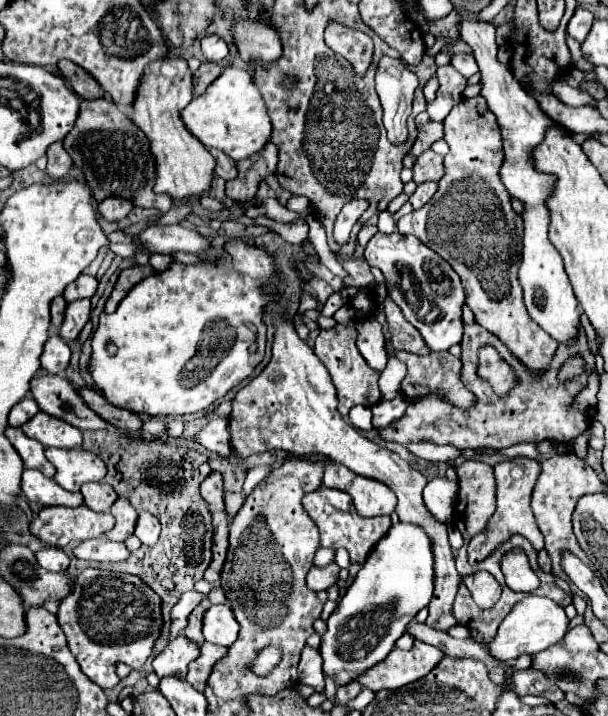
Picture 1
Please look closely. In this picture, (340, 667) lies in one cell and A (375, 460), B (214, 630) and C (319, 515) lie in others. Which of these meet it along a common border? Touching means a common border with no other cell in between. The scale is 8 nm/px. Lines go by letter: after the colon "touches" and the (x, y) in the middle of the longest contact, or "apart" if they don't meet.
A: touches (432, 552)
B: apart
C: touches (375, 544)

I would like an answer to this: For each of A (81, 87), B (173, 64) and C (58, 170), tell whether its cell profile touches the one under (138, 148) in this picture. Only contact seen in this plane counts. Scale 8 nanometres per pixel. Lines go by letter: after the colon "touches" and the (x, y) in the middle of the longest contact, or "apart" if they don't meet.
A: touches (93, 99)
B: touches (153, 157)
C: touches (67, 152)

